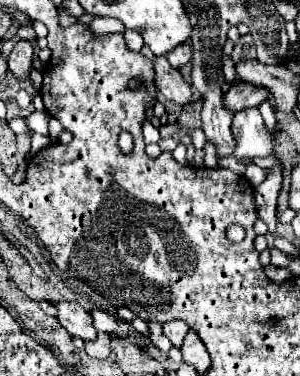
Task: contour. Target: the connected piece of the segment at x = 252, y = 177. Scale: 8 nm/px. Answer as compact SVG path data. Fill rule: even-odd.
M249 164L246 167L246 171L244 173L244 178L253 186L257 187L260 185L266 178L266 171L256 164Z

